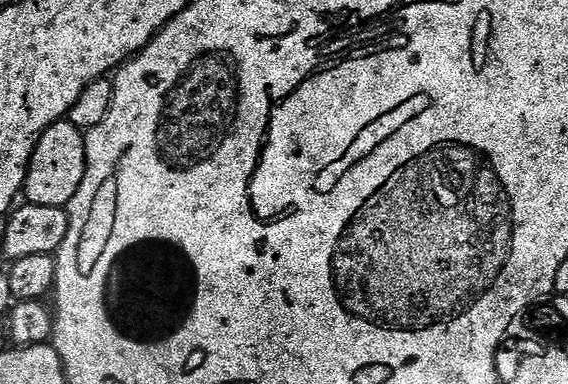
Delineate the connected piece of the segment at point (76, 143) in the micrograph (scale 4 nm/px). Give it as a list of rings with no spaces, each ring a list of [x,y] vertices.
[[[69,119],[58,121],[52,127],[42,132],[42,138],[36,143],[34,154],[30,165],[26,169],[26,184],[24,186],[24,197],[31,205],[40,207],[66,207],[71,199],[80,191],[80,183],[84,179],[86,170],[86,139],[83,130],[75,127]]]

